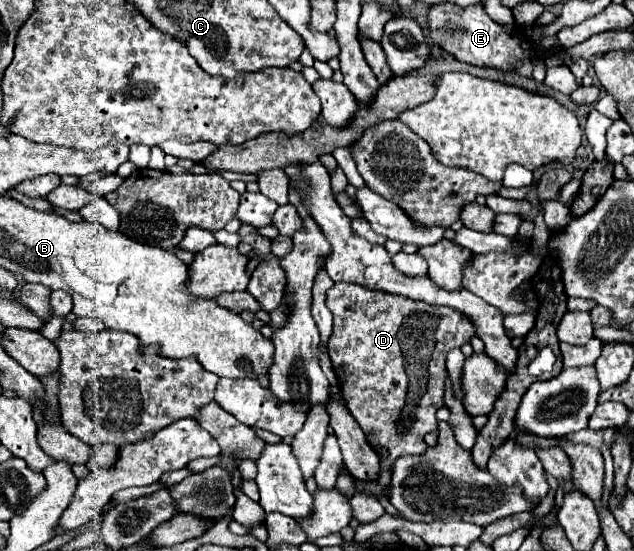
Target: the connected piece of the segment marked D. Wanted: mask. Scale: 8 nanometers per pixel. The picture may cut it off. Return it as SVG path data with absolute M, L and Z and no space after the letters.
M335 283L327 291L327 307L333 313L333 333L329 337L327 349L339 379L339 389L351 415L369 437L373 447L385 447L387 457L381 459L379 479L375 483L355 483L357 491L367 493L381 501L385 511L394 517L400 517L391 505L387 491L391 487L391 469L393 461L405 455L425 453L427 443L425 435L437 429L437 411L445 405L445 379L447 379L447 351L457 349L469 343L477 335L471 319L459 315L459 311L449 307L437 307L423 301L411 301L407 297L391 295L385 291L373 291L355 283Z

